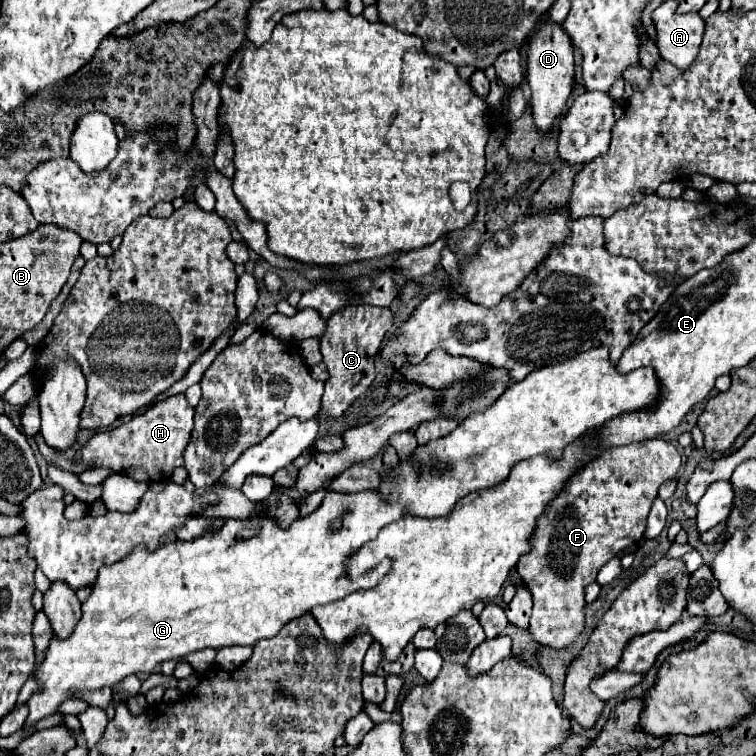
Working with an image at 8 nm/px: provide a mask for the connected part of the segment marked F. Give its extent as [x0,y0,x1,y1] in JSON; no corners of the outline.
[518,439,682,649]

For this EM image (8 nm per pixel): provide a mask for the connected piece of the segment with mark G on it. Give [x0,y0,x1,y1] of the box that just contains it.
[24,345,660,727]

